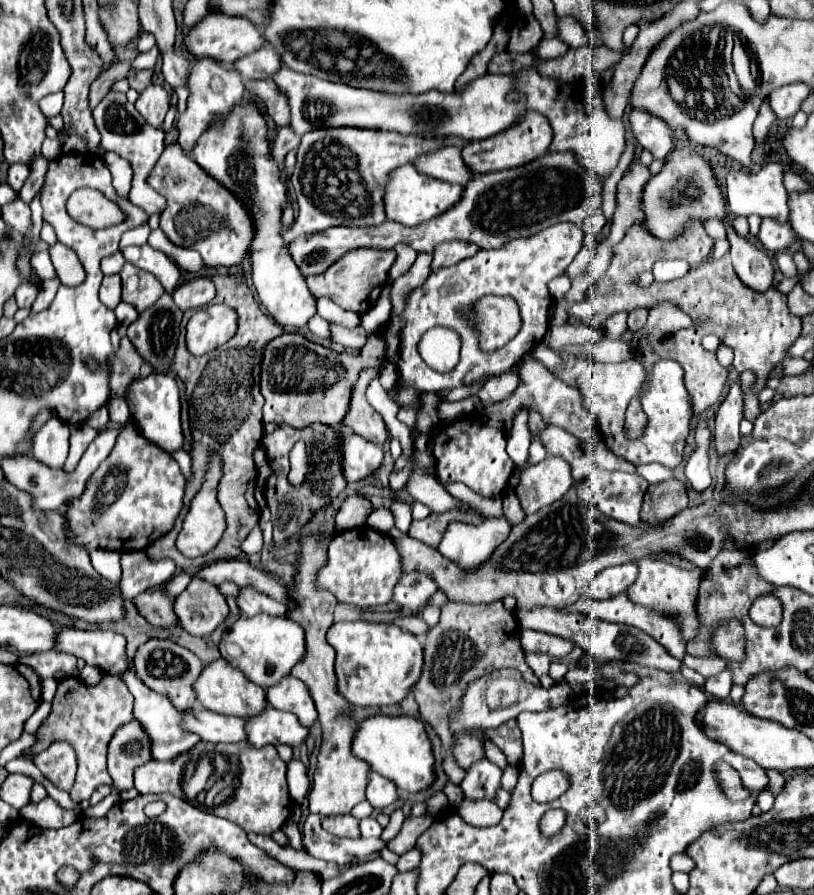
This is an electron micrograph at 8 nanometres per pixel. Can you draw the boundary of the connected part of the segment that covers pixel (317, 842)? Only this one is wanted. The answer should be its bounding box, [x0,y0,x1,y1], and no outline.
[302,815,386,865]

